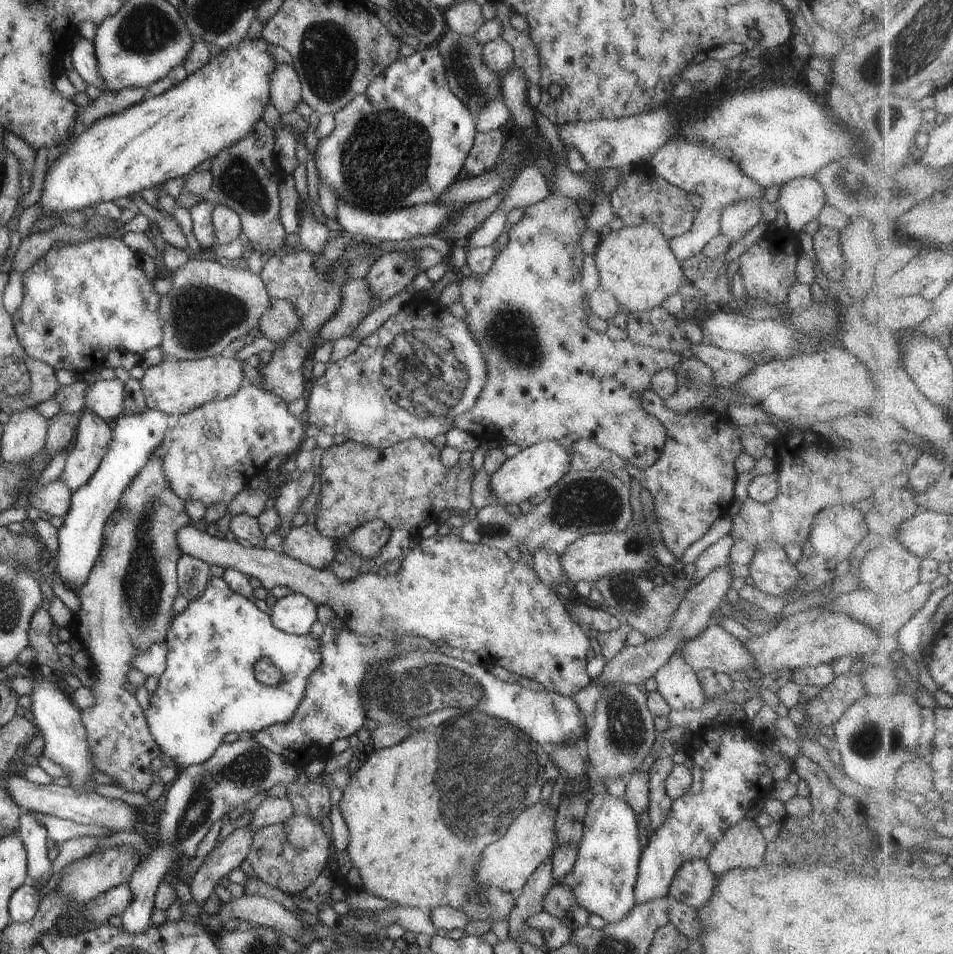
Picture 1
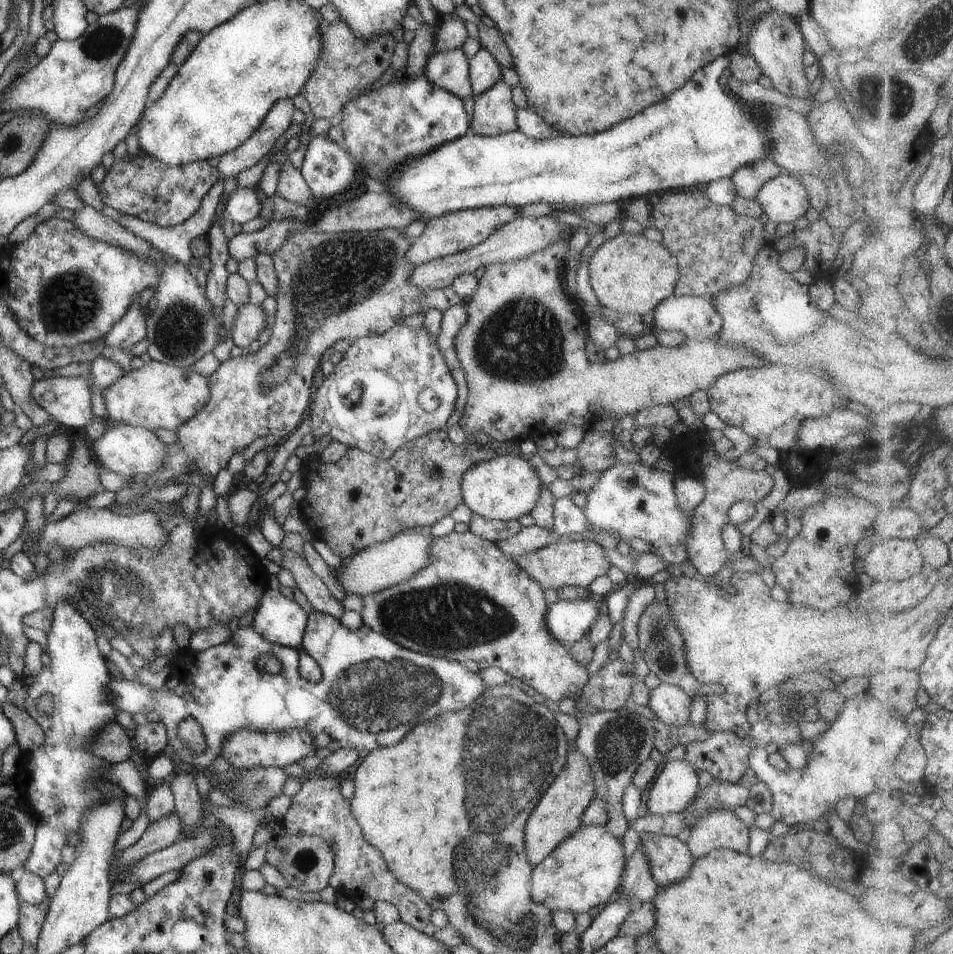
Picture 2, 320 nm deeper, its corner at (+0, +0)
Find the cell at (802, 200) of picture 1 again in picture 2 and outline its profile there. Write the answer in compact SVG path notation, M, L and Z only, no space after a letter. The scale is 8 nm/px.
M778 174L764 182L755 199L767 218L776 224L792 223L810 206L805 188L789 174Z

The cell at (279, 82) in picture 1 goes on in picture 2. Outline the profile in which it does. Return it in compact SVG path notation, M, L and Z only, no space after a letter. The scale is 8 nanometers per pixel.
M289 97L275 101L249 138L218 157L216 169L220 178L225 180L228 176L235 177L242 170L259 162L273 148L275 140L287 130L292 122L294 107Z

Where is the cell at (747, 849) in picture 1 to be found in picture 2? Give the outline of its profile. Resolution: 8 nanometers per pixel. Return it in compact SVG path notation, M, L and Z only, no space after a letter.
M717 809L701 815L683 835L684 843L694 859L713 849L729 849L745 853L748 829L735 814Z

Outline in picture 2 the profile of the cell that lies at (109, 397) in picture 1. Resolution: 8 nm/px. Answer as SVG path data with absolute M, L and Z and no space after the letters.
M50 377L34 380L29 391L31 400L36 402L57 424L75 428L82 433L85 425L93 421L91 416L91 392L87 380L74 377Z

